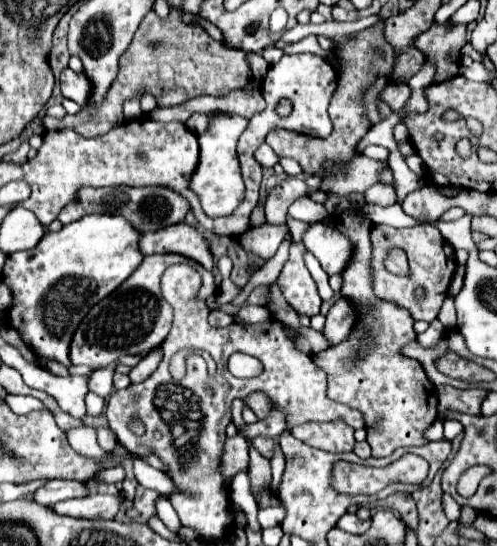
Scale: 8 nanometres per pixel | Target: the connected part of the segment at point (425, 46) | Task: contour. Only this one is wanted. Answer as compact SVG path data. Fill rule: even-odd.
M451 21L433 23L425 33L415 37L415 47L427 61L435 63L433 83L443 83L459 75L461 47L467 43L467 25L455 25Z

